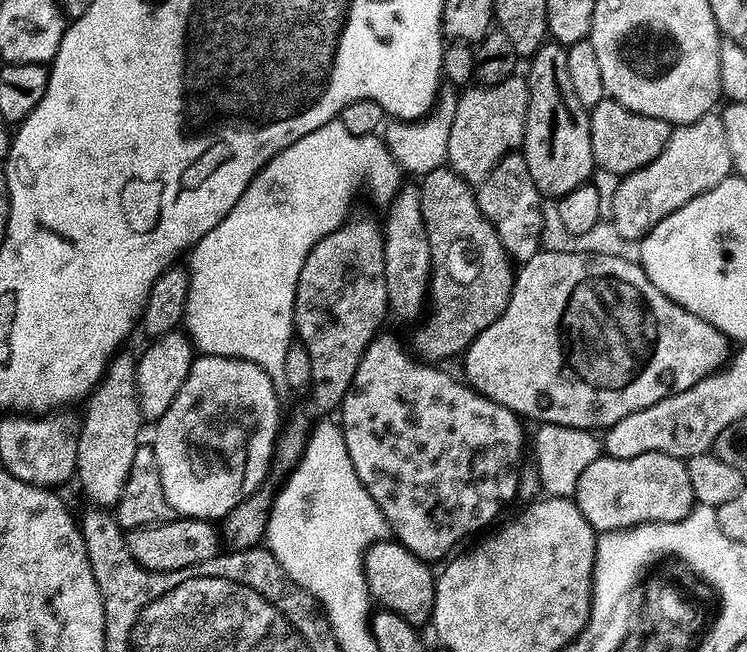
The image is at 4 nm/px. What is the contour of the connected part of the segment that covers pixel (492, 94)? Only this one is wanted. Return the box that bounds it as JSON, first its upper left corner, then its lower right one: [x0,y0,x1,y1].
[447,78,528,186]

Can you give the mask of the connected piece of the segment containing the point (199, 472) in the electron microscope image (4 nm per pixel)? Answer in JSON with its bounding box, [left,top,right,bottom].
[151,354,282,521]

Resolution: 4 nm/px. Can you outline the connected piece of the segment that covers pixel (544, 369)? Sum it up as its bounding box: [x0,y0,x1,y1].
[462,250,730,430]

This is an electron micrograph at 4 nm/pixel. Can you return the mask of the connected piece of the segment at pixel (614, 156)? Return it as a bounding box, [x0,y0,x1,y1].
[590,98,673,178]

